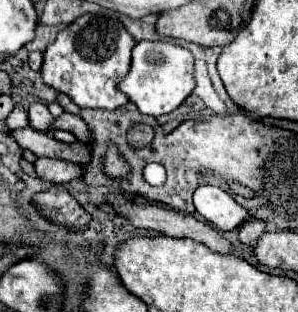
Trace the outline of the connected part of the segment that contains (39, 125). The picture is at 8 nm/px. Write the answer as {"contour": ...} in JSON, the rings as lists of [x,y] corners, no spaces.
{"contour":[[[30,103],[28,107],[28,119],[30,119],[30,125],[34,129],[40,129],[40,131],[48,131],[48,125],[52,123],[52,115],[48,111],[48,107],[44,103]]]}

